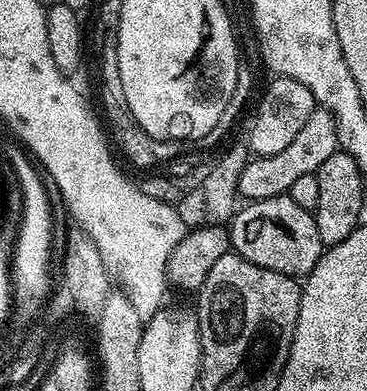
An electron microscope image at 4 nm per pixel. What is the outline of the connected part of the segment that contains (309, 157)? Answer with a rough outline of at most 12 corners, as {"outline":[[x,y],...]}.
{"outline":[[316,107],[285,151],[252,156],[239,197],[290,194],[338,149],[334,115]]}

